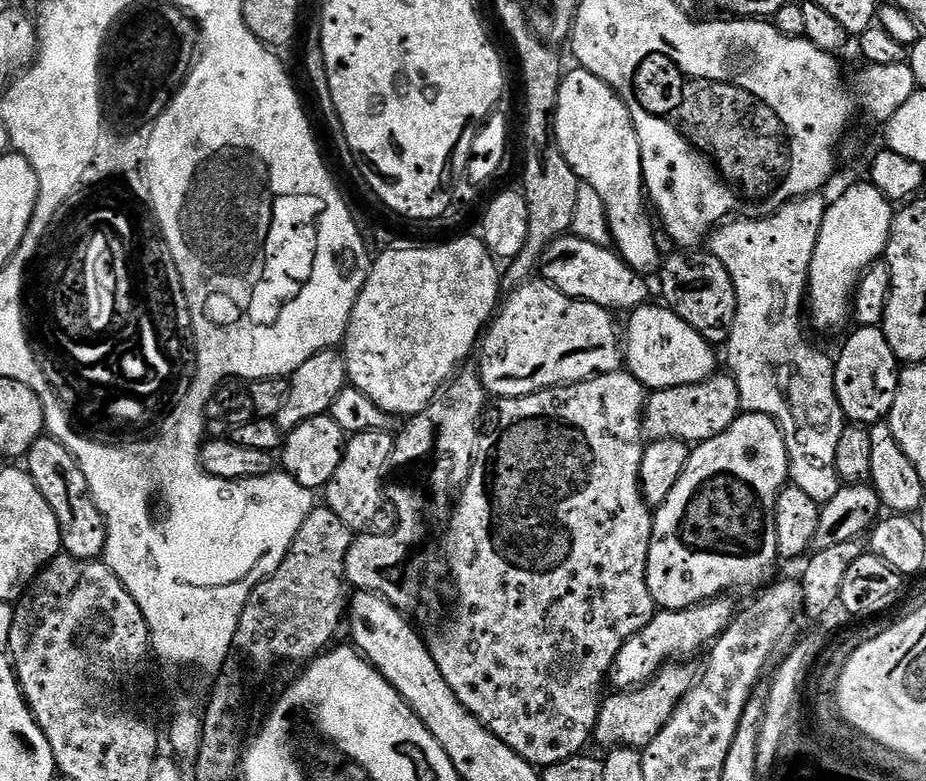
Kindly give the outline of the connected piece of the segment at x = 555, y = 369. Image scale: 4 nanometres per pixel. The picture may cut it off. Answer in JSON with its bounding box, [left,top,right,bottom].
[478,278,622,398]

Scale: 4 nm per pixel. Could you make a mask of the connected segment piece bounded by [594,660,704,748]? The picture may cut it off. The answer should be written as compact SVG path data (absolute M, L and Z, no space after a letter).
M696 660L665 663L655 673L657 676L652 682L647 681L642 687L621 691L624 693L616 694L610 698L605 697L596 716L595 743L598 742L606 746L605 748L624 745L642 748L649 745L672 718L681 699L693 687L701 683L704 668L692 661Z

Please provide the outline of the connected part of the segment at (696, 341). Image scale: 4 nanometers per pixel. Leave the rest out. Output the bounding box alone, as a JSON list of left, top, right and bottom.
[624,303,718,391]

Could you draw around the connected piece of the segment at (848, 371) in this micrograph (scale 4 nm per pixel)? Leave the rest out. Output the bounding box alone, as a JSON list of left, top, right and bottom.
[835,326,901,426]

